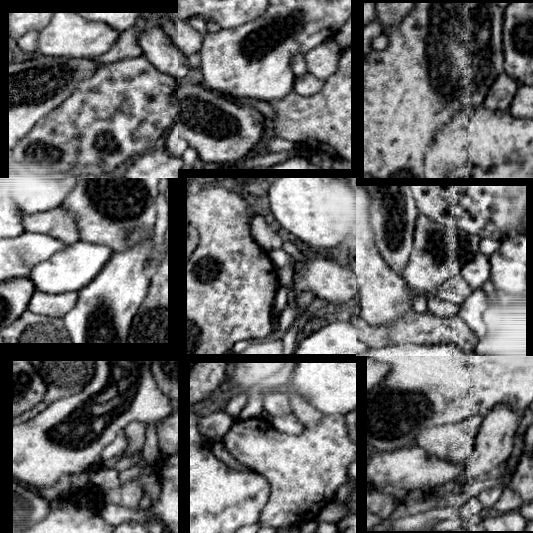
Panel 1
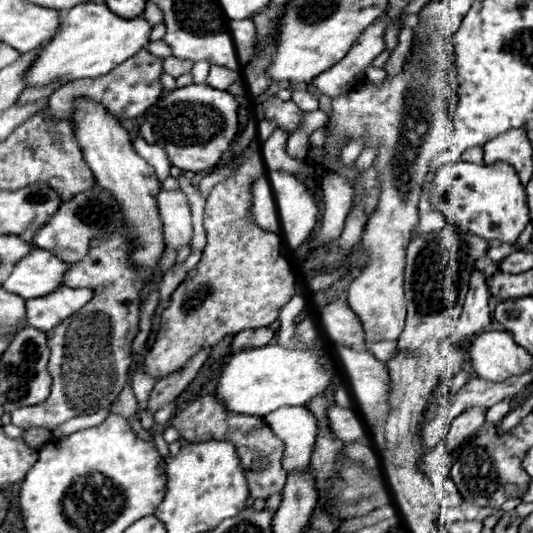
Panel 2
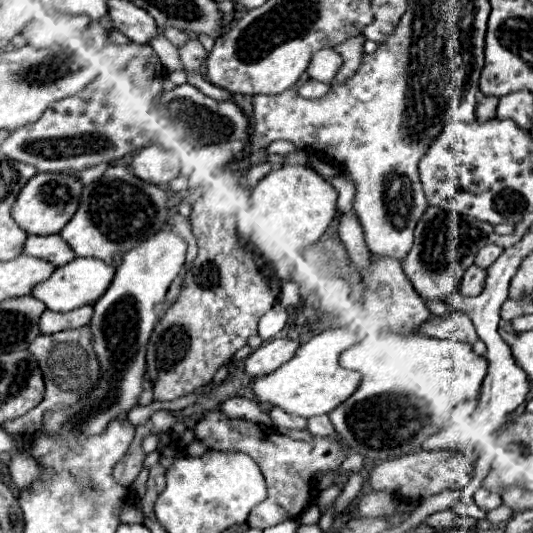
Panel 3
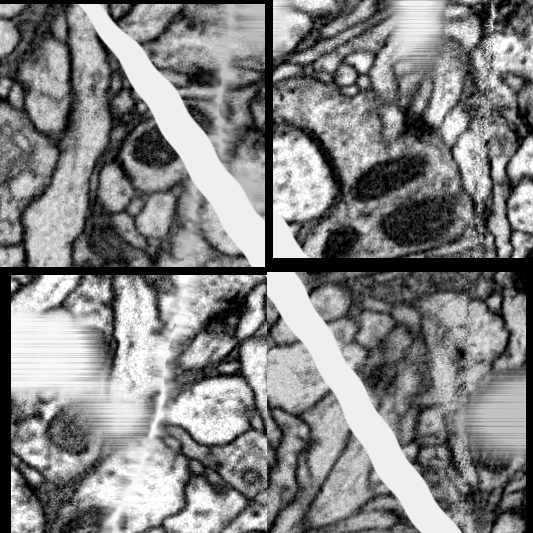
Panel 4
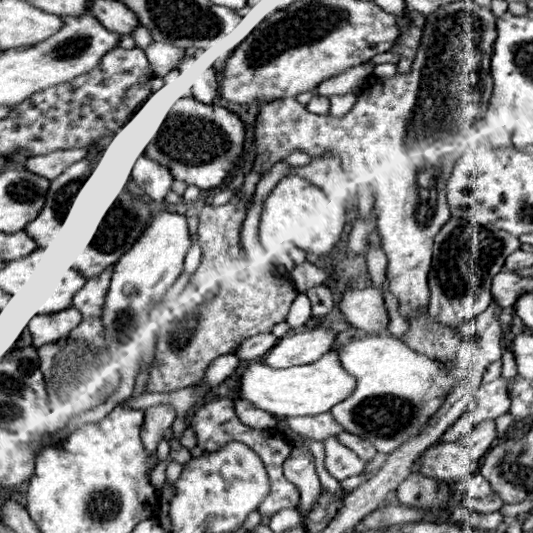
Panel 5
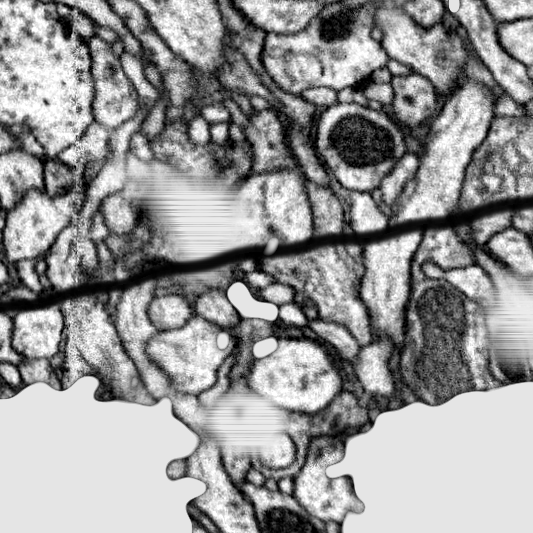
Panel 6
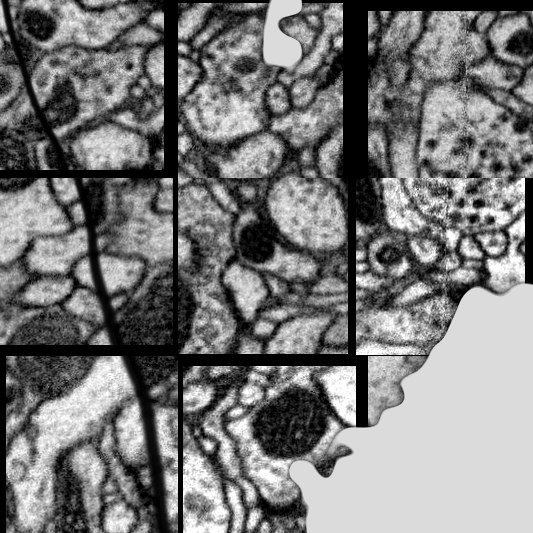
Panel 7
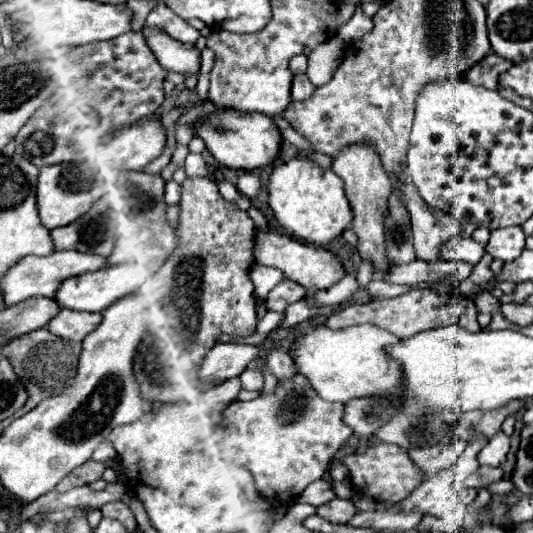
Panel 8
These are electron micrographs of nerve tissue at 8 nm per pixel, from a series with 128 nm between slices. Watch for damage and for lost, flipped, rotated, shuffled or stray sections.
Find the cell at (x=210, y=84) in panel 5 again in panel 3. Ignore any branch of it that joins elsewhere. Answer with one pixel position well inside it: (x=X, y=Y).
(x=193, y=54)

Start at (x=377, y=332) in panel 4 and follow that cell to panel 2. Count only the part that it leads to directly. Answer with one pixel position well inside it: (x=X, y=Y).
(x=336, y=324)

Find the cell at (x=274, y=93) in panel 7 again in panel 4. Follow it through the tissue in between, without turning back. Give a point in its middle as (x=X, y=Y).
(x=346, y=76)

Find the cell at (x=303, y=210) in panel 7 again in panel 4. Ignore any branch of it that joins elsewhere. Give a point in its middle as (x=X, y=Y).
(x=285, y=180)

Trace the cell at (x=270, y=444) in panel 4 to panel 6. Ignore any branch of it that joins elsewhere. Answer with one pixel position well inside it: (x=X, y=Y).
(x=234, y=459)

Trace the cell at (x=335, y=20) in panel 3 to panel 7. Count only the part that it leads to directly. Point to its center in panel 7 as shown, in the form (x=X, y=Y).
(x=241, y=65)

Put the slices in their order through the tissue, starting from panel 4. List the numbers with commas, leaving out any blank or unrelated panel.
4, 6, 2, 5, 3, 1, 8, 7

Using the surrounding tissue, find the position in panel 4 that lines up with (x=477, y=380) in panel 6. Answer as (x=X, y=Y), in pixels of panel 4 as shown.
(x=49, y=416)

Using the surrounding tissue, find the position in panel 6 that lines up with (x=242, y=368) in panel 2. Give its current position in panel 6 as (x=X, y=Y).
(x=299, y=355)

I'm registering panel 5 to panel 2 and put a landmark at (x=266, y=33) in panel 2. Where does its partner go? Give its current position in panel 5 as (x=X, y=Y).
(x=276, y=36)

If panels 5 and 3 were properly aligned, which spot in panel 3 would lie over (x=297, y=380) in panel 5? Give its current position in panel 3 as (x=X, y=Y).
(x=287, y=381)

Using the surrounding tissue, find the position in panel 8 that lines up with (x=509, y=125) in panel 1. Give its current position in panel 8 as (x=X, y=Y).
(x=497, y=116)

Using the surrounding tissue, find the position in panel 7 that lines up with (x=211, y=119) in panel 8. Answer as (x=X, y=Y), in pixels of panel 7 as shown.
(x=193, y=132)

